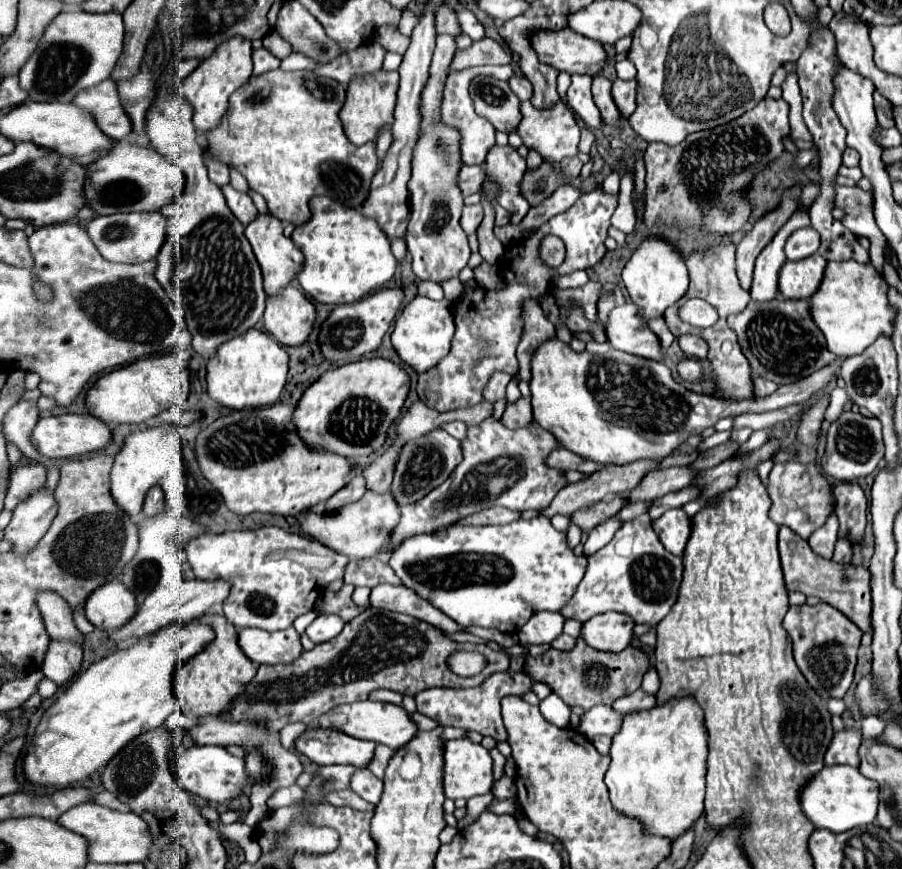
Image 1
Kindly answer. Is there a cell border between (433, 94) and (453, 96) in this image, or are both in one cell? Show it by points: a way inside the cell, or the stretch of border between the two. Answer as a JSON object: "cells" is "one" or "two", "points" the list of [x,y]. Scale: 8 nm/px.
{"cells":"two","points":[[450,70],[448,71],[446,83],[444,83],[441,120],[447,126],[459,131],[459,152],[462,165]]}

